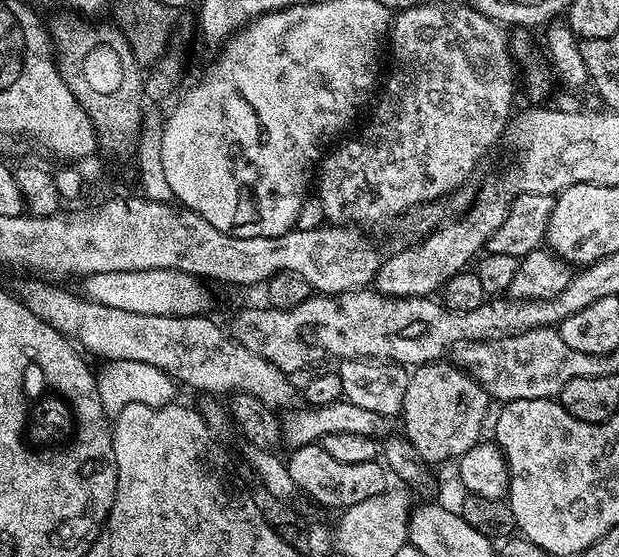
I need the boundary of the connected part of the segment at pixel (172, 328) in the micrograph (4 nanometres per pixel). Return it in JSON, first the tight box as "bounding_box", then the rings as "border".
{"bounding_box":[17,286,297,408],"border":[[[23,286],[17,294],[33,316],[64,334],[88,355],[96,354],[107,362],[153,364],[176,383],[184,382],[195,390],[204,390],[202,393],[207,396],[227,396],[232,392],[252,394],[272,408],[290,407],[294,403],[291,401],[297,398],[296,387],[295,390],[291,387],[292,379],[288,375],[269,364],[269,360],[249,352],[211,316],[141,316],[97,304],[83,296],[77,298],[55,286]]]}

